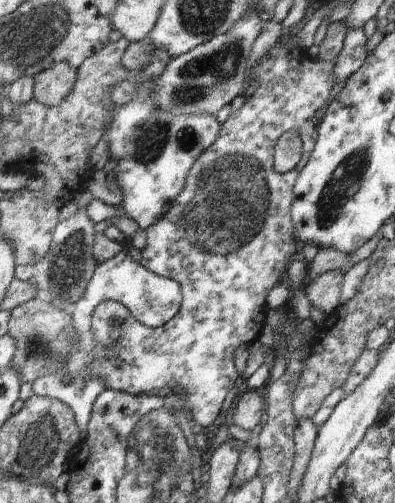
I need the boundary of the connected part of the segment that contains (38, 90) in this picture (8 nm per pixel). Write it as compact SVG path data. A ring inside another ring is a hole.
M59 63L32 78L33 98L45 106L57 106L70 95L77 69L69 63Z

